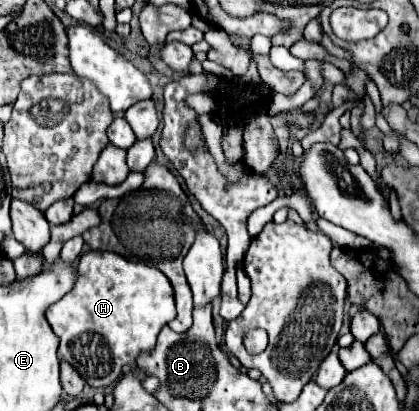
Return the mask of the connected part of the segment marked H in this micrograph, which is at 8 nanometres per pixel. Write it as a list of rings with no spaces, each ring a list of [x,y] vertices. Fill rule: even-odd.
[[[108,251],[84,253],[78,261],[78,281],[74,289],[66,293],[60,301],[50,305],[46,311],[46,319],[50,327],[60,337],[60,347],[58,347],[60,359],[66,359],[72,367],[76,367],[76,371],[92,387],[114,385],[122,375],[122,367],[134,363],[140,351],[152,349],[158,331],[174,317],[176,317],[174,291],[166,275],[150,265],[132,263]]]

